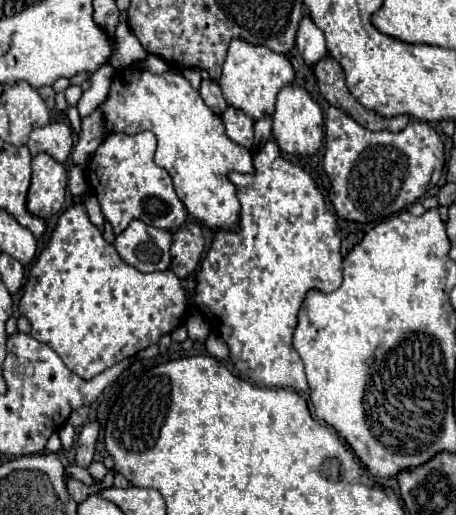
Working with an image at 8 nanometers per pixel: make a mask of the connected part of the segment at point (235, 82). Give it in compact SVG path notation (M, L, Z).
M232 39L218 85L230 107L244 111L252 121L258 121L274 113L278 91L290 85L292 81L294 81L294 67L284 55L274 53L268 47L250 45L242 39Z

